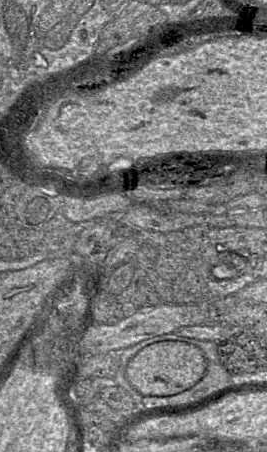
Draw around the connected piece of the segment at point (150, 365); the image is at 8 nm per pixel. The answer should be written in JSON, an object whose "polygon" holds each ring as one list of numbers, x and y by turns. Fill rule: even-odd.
{"polygon":[[164,340,140,350,128,363,126,378,140,395,170,396,197,384,206,373,206,359,202,350,179,340]]}

